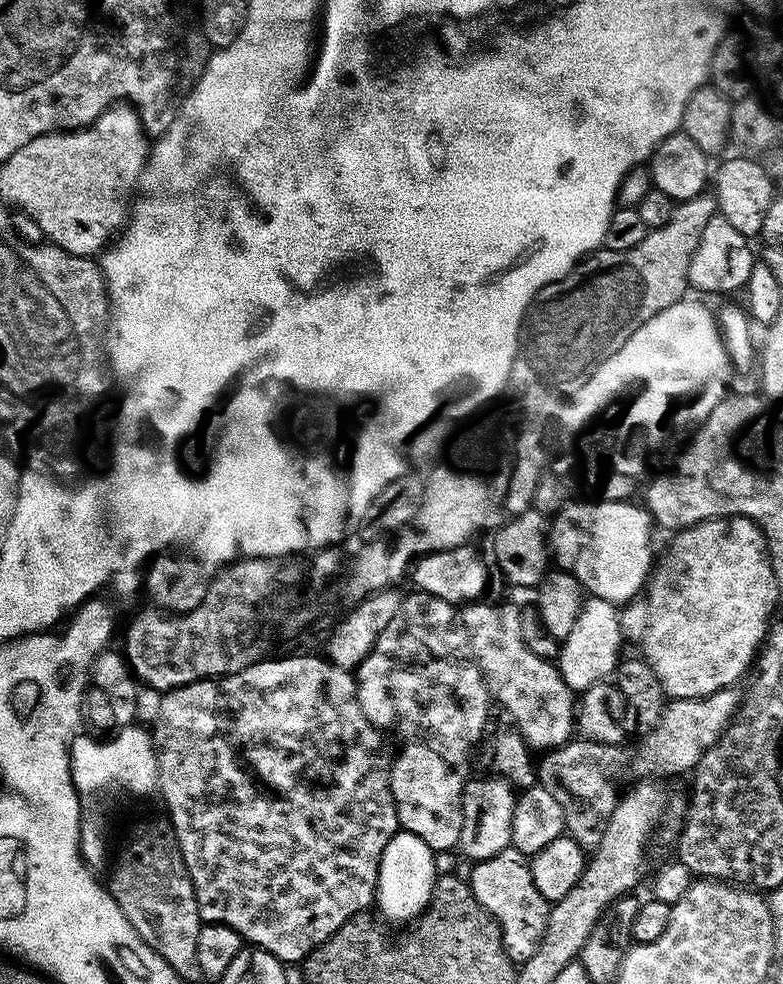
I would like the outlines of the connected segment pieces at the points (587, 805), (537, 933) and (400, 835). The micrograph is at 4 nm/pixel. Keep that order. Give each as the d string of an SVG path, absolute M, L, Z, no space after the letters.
M589 738L571 739L567 744L558 748L553 748L547 753L545 760L541 759L538 764L538 784L539 787L550 790L554 794L558 806L562 806L562 818L564 819L564 830L567 836L576 845L584 849L585 853L595 852L598 842L602 842L602 834L610 822L610 814L614 814L616 803L620 801L622 789L620 789L620 779L624 776L624 771L629 771L630 756L628 760L627 747L618 744L603 744Z
M509 846L506 850L494 854L494 858L479 861L472 869L470 887L473 899L492 917L498 929L500 943L508 959L516 966L523 964L525 960L529 960L540 944L544 927L548 921L550 904L549 901L542 898L542 894L538 894L538 890L532 881L532 869L526 863L525 856L517 848Z
M397 830L390 842L386 842L386 850L382 850L380 859L374 897L375 907L380 907L380 912L386 919L412 922L424 911L438 879L435 859L437 857L432 848L426 846L422 838L409 832Z

